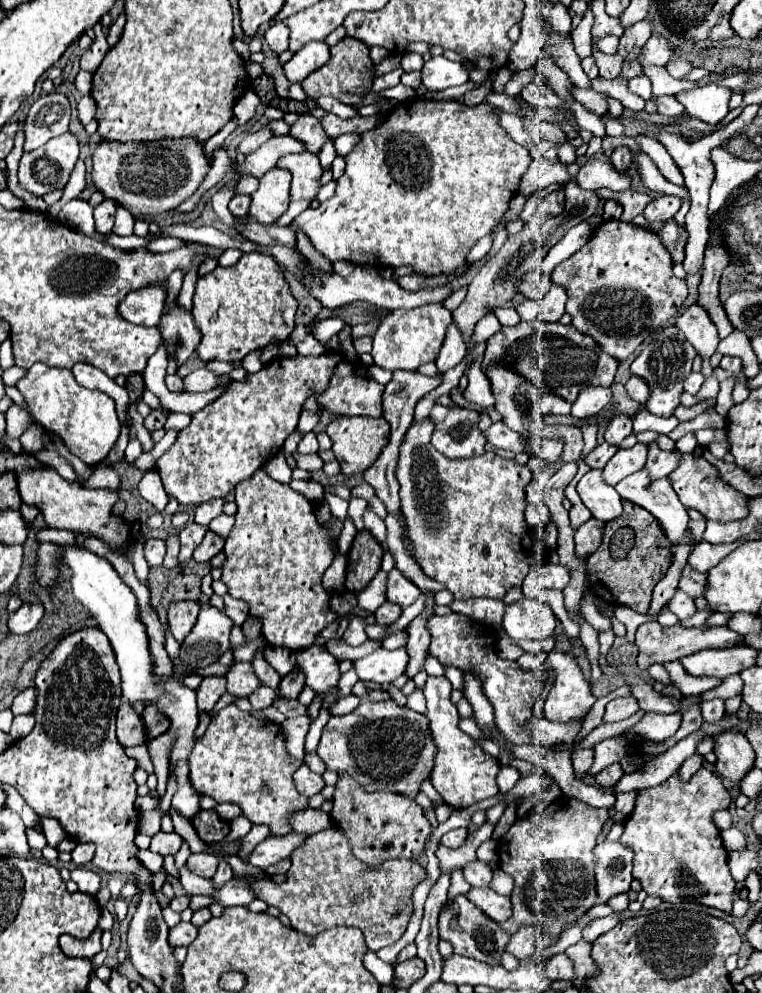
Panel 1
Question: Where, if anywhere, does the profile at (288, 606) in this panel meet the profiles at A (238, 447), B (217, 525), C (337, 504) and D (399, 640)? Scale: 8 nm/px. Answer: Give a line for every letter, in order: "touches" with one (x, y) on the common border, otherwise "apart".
A: touches (247, 479)
B: touches (232, 527)
C: touches (337, 516)
D: apart

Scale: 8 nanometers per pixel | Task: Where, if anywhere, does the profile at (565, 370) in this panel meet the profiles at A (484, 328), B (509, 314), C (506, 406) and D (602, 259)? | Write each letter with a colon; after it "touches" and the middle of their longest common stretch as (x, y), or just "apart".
A: touches (494, 334)
B: touches (511, 325)
C: touches (517, 374)
D: touches (596, 342)

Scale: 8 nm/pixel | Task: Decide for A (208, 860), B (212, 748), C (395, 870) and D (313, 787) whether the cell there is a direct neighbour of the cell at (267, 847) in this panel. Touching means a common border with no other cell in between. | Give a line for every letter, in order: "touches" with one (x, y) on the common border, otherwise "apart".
A: apart
B: touches (281, 835)
C: touches (298, 845)
D: apart

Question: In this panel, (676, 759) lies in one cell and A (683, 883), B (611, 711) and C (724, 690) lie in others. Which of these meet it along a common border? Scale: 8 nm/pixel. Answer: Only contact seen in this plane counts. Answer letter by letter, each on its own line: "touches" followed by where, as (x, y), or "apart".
A: touches (657, 783)
B: apart
C: apart

